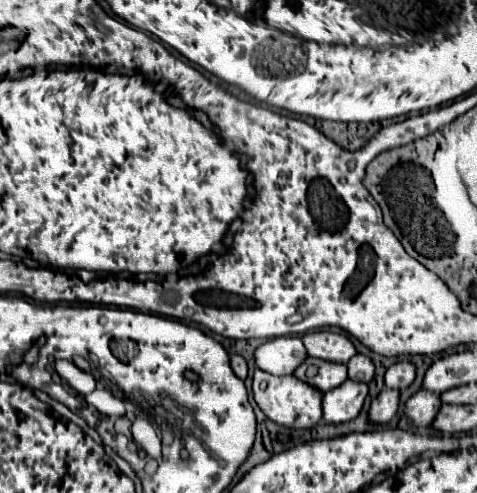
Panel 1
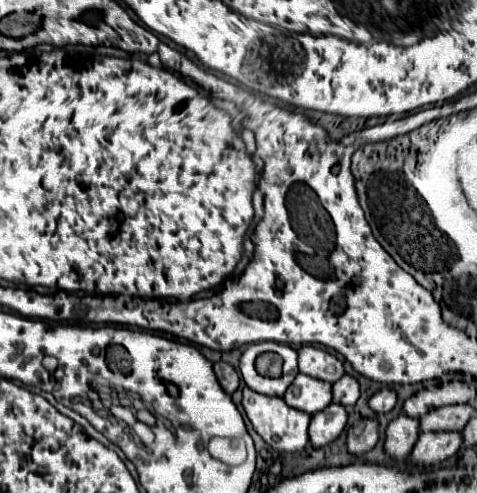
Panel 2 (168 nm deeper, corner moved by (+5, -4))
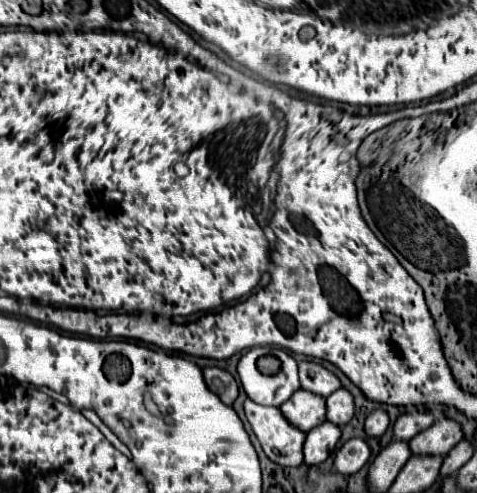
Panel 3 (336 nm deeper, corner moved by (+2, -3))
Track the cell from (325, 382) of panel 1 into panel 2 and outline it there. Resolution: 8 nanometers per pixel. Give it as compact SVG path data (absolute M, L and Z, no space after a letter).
M299 374L287 388L283 400L287 406L313 416L331 404L331 384L321 384L321 380L309 380L309 376Z

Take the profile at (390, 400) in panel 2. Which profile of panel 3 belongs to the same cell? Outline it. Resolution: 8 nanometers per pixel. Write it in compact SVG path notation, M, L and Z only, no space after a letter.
M374 409L374 411L368 415L364 429L366 429L368 435L382 435L382 433L386 431L388 423L390 423L388 413L386 413L384 409Z

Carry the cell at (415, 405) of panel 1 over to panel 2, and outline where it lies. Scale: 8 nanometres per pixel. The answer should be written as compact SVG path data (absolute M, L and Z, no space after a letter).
M401 414L387 426L387 438L383 448L393 460L405 462L417 438L419 438L419 420Z

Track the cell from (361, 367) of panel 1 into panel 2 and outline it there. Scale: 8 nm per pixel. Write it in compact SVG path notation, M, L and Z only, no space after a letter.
M345 374L341 380L337 380L337 384L333 384L331 392L333 392L333 402L335 404L341 404L341 406L349 408L359 398L359 384L357 384L355 378Z

